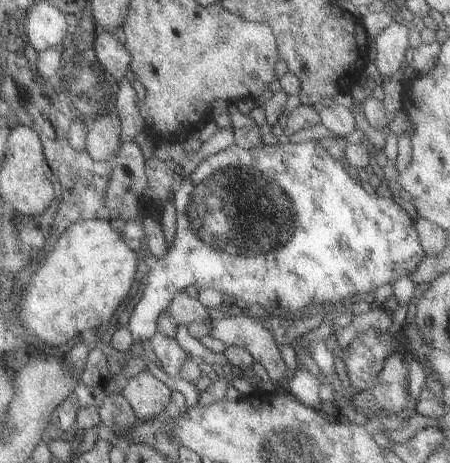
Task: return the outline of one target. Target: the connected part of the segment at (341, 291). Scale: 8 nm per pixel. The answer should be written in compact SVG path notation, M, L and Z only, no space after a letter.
M281 138L276 144L265 145L261 142L259 146L254 146L250 150L244 150L232 143L230 146L226 146L224 150L220 150L220 152L204 158L190 174L186 175L186 178L182 176L181 181L175 184L171 198L176 217L184 214L184 208L186 208L186 218L188 218L190 230L198 238L184 238L184 236L178 238L178 236L173 236L169 249L163 255L157 257L156 262L149 267L145 275L139 276L140 280L145 281L144 290L142 290L140 300L133 306L126 326L133 342L148 342L149 338L156 333L158 315L168 306L168 302L172 300L172 296L178 294L178 292L182 292L186 286L194 286L196 289L206 287L214 288L214 290L218 290L218 292L222 292L222 294L230 296L234 300L242 300L247 305L256 304L256 306L263 308L280 308L286 312L298 312L303 308L310 310L308 306L312 304L321 305L328 302L340 306L343 299L348 296L354 296L361 292L373 292L375 288L378 288L382 284L391 284L394 280L398 280L400 276L408 276L408 273L412 272L418 264L421 264L422 259L425 257L422 248L420 248L420 244L418 244L418 234L416 234L413 226L414 220L408 216L404 209L390 198L379 197L375 193L366 194L360 184L354 182L348 176L346 165L343 162L338 162L336 158L332 158L318 141L310 140L292 144Z

